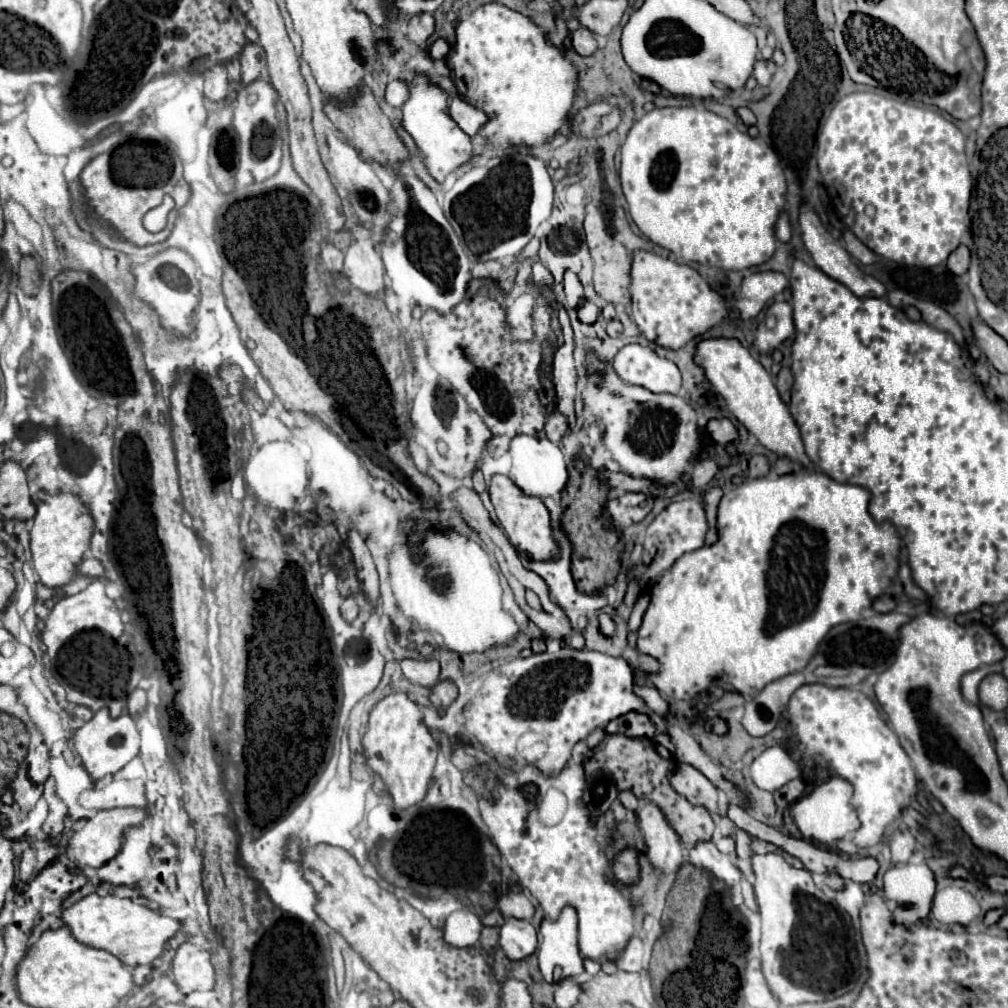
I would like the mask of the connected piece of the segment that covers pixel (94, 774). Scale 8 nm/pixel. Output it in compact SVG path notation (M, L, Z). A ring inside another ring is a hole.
M107 708L97 710L89 722L85 722L81 728L77 728L73 732L71 742L75 746L75 752L81 758L83 768L89 772L89 776L93 780L101 780L107 774L115 774L139 752L139 732L135 728L135 720L129 714L111 718Z

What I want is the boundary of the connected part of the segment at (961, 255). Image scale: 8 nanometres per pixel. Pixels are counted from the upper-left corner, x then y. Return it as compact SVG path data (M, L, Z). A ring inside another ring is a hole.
M961 244L949 258L947 258L947 268L955 274L955 276L963 276L969 270L969 248L965 244Z

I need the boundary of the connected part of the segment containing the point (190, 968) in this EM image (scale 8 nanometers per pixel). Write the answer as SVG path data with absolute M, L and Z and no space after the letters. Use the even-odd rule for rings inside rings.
M189 942L181 944L173 956L171 970L175 984L183 994L213 988L215 970L211 964L211 954L199 946L193 946Z

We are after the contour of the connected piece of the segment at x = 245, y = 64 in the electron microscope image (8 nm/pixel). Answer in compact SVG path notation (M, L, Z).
M249 42L241 52L241 82L251 84L263 76L265 68L265 50L259 44Z

